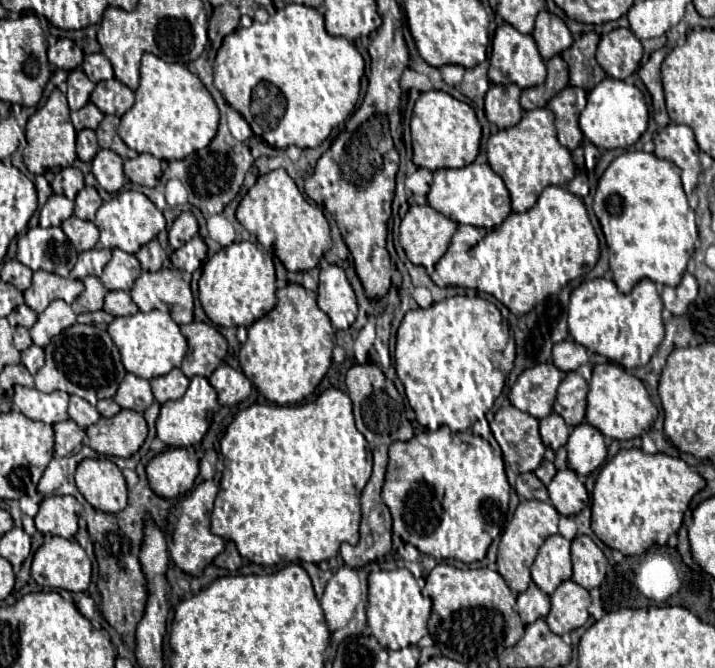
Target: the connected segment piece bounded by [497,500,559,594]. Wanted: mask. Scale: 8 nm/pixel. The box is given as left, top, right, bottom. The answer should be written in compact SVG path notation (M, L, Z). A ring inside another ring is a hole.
M523 500L517 506L513 520L509 522L509 526L505 528L505 532L501 536L499 554L497 554L497 572L501 572L503 580L509 584L509 588L515 594L521 594L529 588L529 584L531 584L531 564L533 564L541 544L545 542L545 538L549 538L551 534L557 534L557 522L559 522L559 514L549 502Z

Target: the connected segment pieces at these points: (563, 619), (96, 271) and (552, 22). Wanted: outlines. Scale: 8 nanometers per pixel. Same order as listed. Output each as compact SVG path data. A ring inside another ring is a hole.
M567 580L551 594L551 612L545 622L551 632L563 636L575 628L581 628L587 622L589 606L589 592L573 580Z
M87 250L79 254L75 268L71 270L71 280L85 280L87 276L101 276L105 264L111 260L111 250Z
M539 12L535 20L535 30L533 30L533 40L537 42L537 48L541 52L541 58L547 62L553 56L561 54L573 44L571 32L567 30L565 22L559 20L551 12Z

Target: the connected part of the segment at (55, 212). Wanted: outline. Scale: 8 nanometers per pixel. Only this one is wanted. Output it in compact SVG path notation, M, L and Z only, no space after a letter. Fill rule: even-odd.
M53 194L47 204L41 208L41 216L39 216L39 226L41 228L51 228L51 226L59 226L63 220L67 220L73 214L73 202L67 200L65 196L57 196Z

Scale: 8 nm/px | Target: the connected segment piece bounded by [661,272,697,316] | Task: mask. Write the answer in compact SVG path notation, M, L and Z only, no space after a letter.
M685 272L681 284L677 288L663 288L663 304L665 308L673 314L673 316L681 316L685 314L685 310L689 308L689 304L697 298L697 280Z

